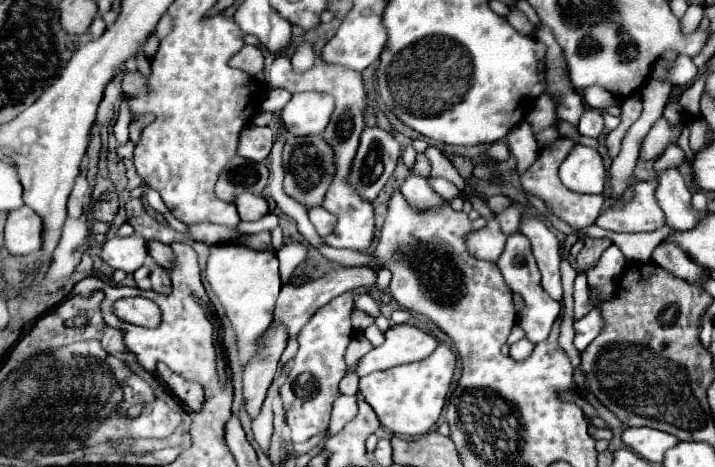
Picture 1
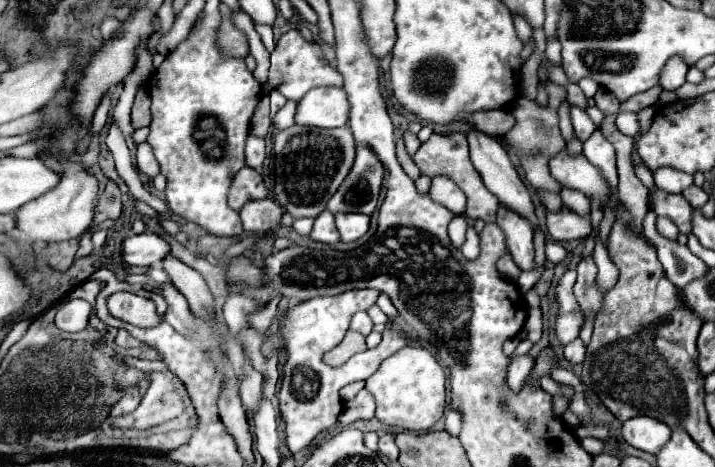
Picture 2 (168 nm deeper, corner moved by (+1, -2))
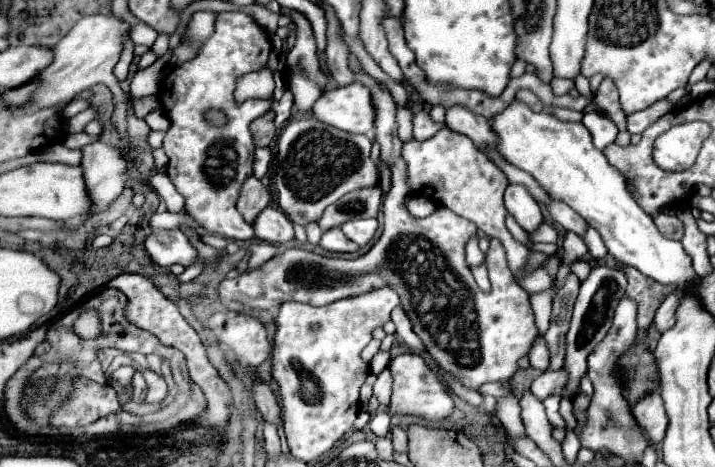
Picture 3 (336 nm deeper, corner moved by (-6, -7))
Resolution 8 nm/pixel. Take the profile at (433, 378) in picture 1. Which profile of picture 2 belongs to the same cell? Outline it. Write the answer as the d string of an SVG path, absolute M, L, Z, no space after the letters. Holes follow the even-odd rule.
M404 346L380 364L378 372L366 380L366 388L376 398L376 418L380 422L388 426L400 426L412 432L426 432L442 418L446 406L444 382L444 368L426 348Z

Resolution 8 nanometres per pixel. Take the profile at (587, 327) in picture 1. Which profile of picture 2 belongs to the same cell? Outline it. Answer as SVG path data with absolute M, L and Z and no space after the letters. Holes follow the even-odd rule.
M576 338L574 342L570 342L566 348L564 348L564 360L568 360L570 364L582 364L584 362L584 344L580 338Z

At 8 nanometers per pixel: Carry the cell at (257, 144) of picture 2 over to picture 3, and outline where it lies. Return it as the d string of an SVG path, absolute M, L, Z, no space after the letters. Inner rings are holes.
M256 148L254 151L253 175L263 179L263 175L267 173L273 159L270 148Z

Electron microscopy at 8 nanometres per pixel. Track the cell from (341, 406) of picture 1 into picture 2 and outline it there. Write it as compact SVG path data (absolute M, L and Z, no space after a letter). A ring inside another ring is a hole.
M362 388L354 400L344 402L344 410L340 414L340 424L348 426L356 420L372 420L374 410L376 410L374 396L366 388Z

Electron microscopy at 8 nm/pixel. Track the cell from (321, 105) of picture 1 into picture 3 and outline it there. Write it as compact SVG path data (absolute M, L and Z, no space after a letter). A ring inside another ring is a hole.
M351 83L325 91L313 105L317 121L331 125L347 133L371 133L373 131L373 109L369 89Z

